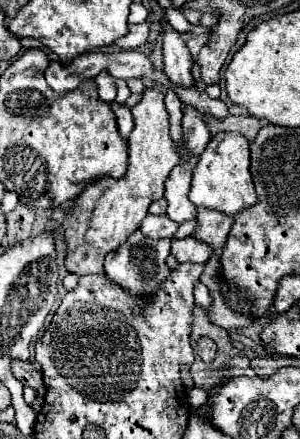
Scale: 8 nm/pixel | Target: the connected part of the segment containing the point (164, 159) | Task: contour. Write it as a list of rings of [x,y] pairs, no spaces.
[[[146,90],[140,104],[132,106],[134,130],[128,136],[130,166],[124,178],[102,178],[90,186],[72,202],[64,204],[68,216],[62,222],[62,234],[66,242],[64,266],[68,272],[104,274],[102,262],[108,252],[118,250],[132,232],[138,230],[142,218],[148,214],[148,206],[164,196],[164,182],[170,170],[180,162],[176,146],[170,138],[168,112],[158,90]]]

